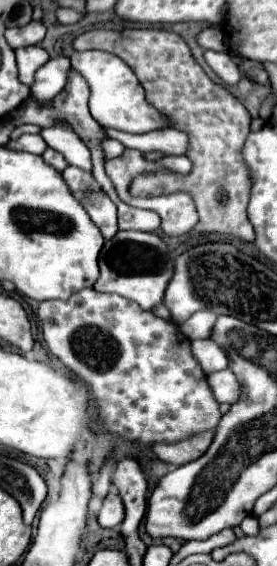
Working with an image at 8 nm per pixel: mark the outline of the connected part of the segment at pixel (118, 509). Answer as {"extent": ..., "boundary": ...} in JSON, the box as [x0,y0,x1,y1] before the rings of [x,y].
{"extent":[98,493,124,529],"boundary":[[[108,493],[104,499],[104,505],[98,513],[98,523],[106,529],[114,529],[122,523],[122,519],[124,519],[124,505],[122,505],[120,495]]]}

